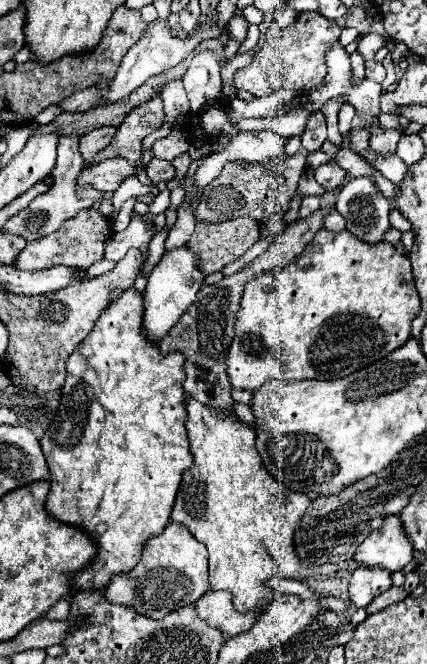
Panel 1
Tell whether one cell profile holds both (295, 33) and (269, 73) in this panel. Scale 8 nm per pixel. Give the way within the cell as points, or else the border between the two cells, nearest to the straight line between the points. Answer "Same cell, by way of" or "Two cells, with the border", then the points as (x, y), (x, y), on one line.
Same cell, by way of (278, 63)

